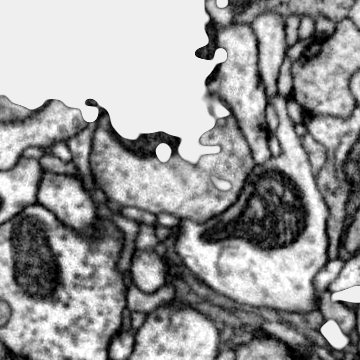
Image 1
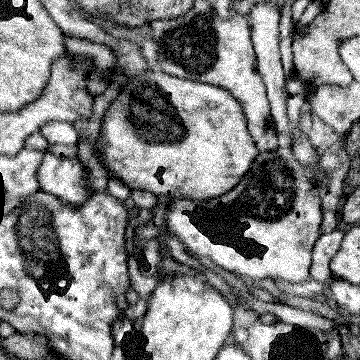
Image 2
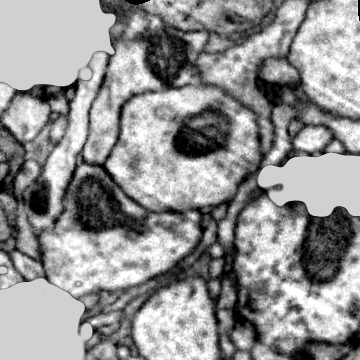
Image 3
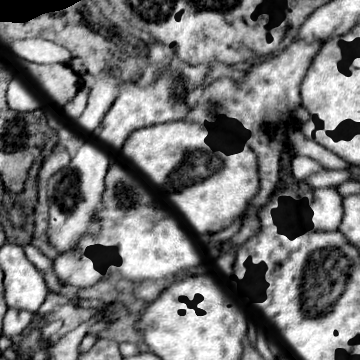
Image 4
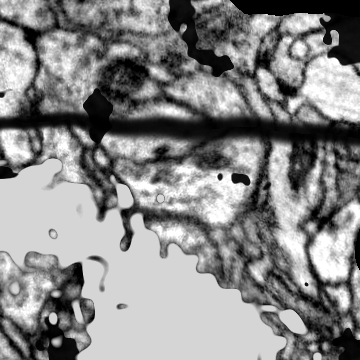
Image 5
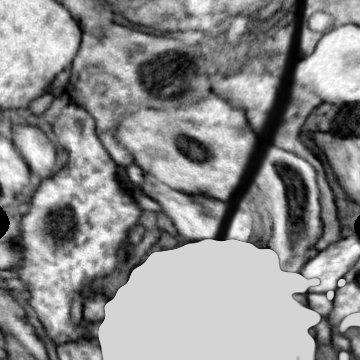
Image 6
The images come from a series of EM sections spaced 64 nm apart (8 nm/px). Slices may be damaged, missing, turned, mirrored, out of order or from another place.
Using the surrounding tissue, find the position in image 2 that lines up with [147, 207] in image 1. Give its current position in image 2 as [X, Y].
[150, 188]

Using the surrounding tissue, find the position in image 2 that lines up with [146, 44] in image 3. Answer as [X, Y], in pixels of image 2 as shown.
[214, 36]

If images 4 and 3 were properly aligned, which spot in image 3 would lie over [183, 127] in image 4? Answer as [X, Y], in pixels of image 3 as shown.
[179, 96]

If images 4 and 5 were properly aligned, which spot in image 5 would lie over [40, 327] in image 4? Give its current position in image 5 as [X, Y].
[315, 299]

